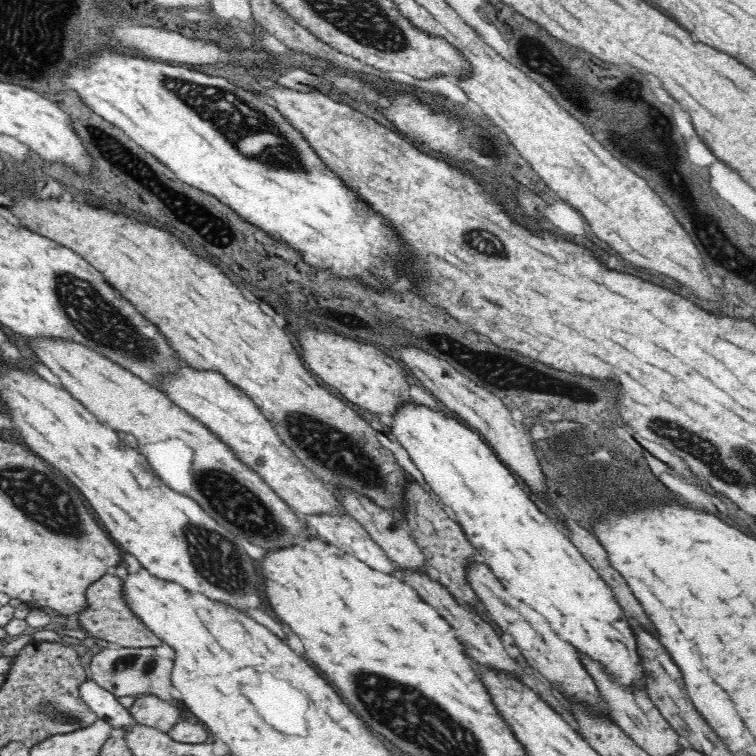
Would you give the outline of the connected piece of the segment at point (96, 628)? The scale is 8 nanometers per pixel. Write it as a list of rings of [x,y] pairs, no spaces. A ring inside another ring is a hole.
[[[104,574],[100,580],[92,582],[84,592],[85,604],[80,612],[75,613],[82,630],[89,636],[96,637],[112,645],[124,648],[156,648],[160,646],[160,640],[152,634],[152,631],[134,615],[132,610],[124,602],[120,592],[121,579],[119,577]]]

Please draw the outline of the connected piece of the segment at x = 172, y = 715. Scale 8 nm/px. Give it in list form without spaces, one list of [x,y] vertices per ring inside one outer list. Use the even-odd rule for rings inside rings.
[[[154,695],[138,696],[128,711],[137,723],[157,728],[164,733],[167,733],[181,718],[176,706]]]

